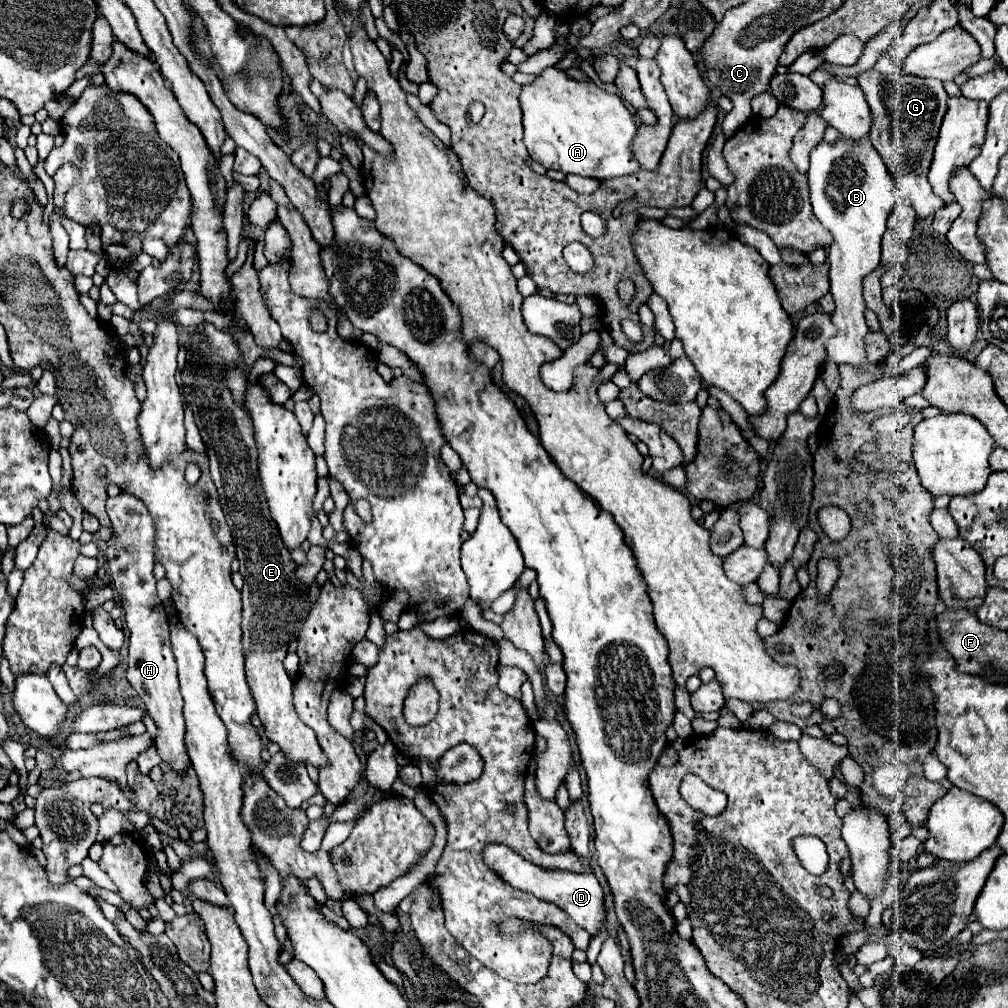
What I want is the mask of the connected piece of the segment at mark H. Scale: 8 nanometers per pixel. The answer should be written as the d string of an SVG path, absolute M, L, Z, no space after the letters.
M122 492L114 498L108 498L106 512L112 520L114 536L108 540L106 562L108 574L114 582L114 588L120 596L124 618L130 630L130 644L128 644L128 682L144 700L148 714L154 718L158 726L158 734L154 738L156 750L170 766L172 772L184 776L186 768L190 766L186 744L184 744L184 716L182 716L182 694L176 676L176 660L170 646L170 630L168 630L168 614L164 612L162 602L156 596L156 580L152 576L154 568L154 520L146 506Z

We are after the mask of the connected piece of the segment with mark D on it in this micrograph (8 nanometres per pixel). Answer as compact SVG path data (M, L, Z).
M490 844L490 848L486 848L486 852L484 852L484 860L490 868L494 868L494 872L498 872L498 876L504 876L502 880L512 884L514 888L526 890L526 892L562 908L570 918L576 920L578 926L582 926L590 934L590 938L598 936L604 930L604 922L606 922L604 892L602 892L602 886L598 884L594 874L544 870L544 868L538 868L538 866L522 860L518 854L504 848L502 844Z

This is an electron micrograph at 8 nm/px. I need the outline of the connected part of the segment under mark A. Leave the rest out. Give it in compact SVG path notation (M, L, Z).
M546 68L534 82L522 86L518 100L524 116L524 144L530 158L546 170L604 180L628 176L640 168L630 152L636 126L618 94L602 90L592 80L572 80L558 68Z

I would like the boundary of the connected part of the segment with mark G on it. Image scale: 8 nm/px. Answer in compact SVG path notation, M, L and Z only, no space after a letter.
M862 72L858 74L858 82L874 118L874 124L870 130L870 140L874 144L874 150L880 154L888 172L892 174L898 192L912 200L912 206L918 214L918 222L922 222L924 218L928 218L930 214L934 214L944 206L944 202L932 192L932 186L928 182L928 168L930 168L930 158L934 152L938 128L946 114L948 94L942 82L922 80L916 76L902 76L902 78L894 78L892 82L892 76Z

